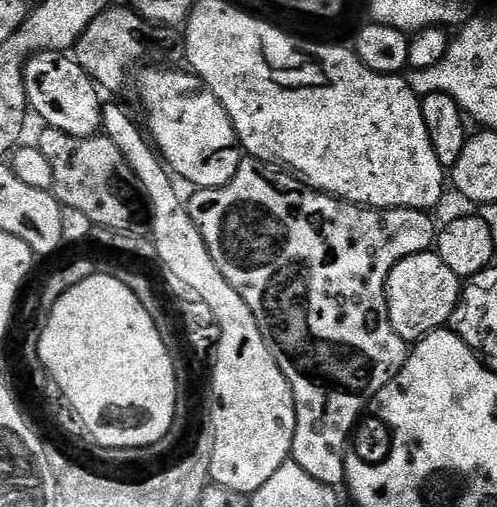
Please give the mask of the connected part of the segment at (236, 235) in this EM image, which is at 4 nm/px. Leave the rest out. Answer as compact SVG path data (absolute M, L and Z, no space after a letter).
M254 160L243 161L237 168L233 180L229 180L229 184L212 190L199 188L194 193L195 195L187 202L187 210L193 216L193 224L197 224L209 248L211 259L217 264L217 268L221 268L221 276L225 276L225 280L229 280L229 284L233 284L233 288L241 292L241 300L249 304L255 322L261 328L261 336L265 336L265 344L269 344L285 380L289 380L291 385L297 428L293 436L290 461L305 468L305 472L309 472L313 480L332 488L339 488L339 485L349 478L347 454L349 458L349 439L353 431L359 425L368 404L375 400L377 392L381 392L381 388L385 388L385 384L389 384L391 377L402 368L409 353L409 344L404 338L397 336L397 332L393 332L393 324L389 320L387 311L389 272L398 262L405 260L405 256L428 253L437 242L437 225L435 226L430 213L421 210L372 210L365 206L357 206L354 202L333 198L304 184L290 172Z

